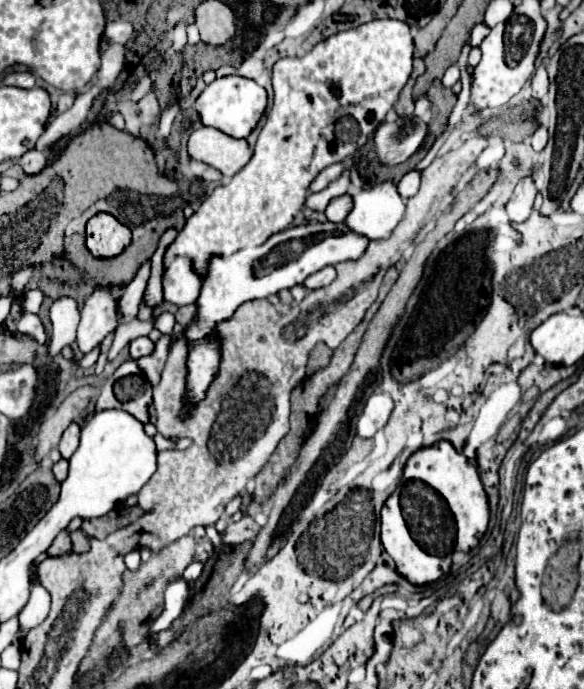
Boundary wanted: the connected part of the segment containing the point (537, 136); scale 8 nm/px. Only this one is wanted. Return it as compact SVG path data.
M540 124L536 128L536 132L532 134L532 146L534 146L534 150L542 150L546 146L546 142L548 142L548 128L544 124Z

